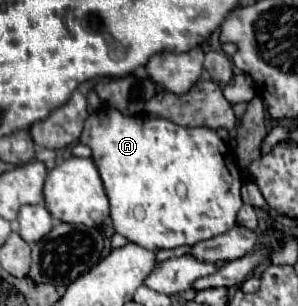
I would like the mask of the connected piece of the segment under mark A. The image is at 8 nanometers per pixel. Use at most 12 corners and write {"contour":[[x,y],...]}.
{"contour":[[103,106],[93,152],[115,232],[147,250],[235,226],[215,130]]}

